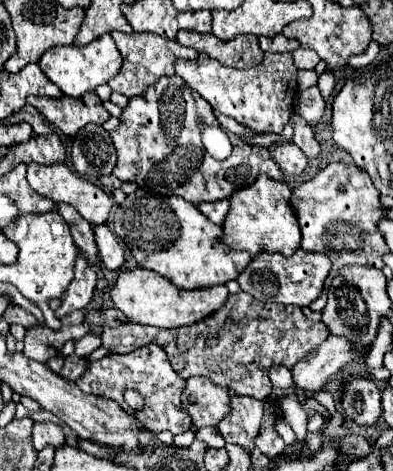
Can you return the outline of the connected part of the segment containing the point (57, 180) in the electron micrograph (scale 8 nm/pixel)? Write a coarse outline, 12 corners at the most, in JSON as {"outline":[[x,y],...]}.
{"outline":[[65,163],[27,165],[39,195],[107,223],[109,195]]}

